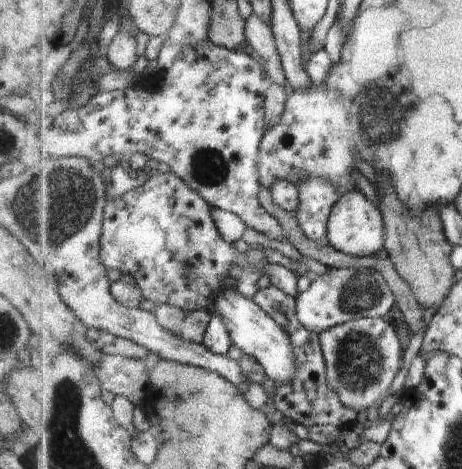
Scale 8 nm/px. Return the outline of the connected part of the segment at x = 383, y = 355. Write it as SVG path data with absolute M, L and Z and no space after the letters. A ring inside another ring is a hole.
M366 317L332 327L320 335L329 372L327 379L341 401L358 412L384 405L392 396L390 389L404 363L404 345L394 325L386 319Z

